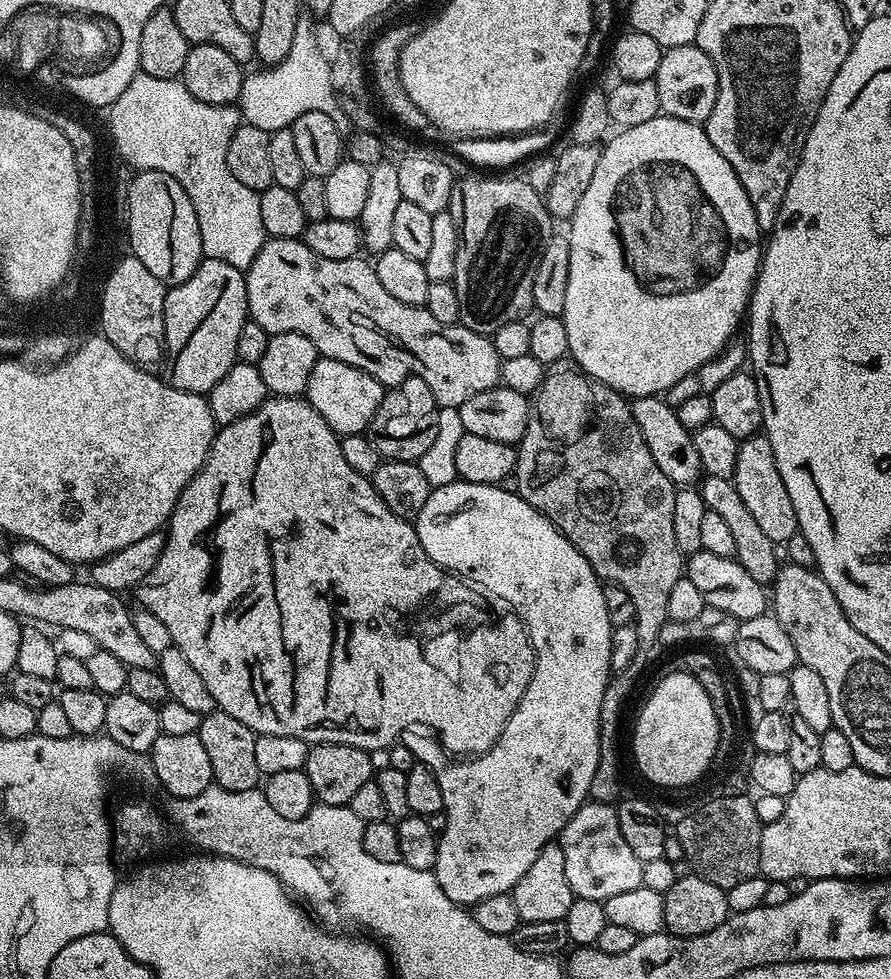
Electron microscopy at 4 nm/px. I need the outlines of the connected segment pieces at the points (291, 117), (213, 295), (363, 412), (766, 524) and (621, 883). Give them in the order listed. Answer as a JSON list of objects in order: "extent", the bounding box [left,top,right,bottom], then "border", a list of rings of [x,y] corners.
[{"extent":[238,15,355,140],"border":[[[301,15],[296,31],[296,44],[290,46],[290,54],[282,63],[265,67],[264,72],[245,75],[242,82],[242,94],[238,107],[243,123],[258,126],[258,130],[266,130],[269,134],[291,128],[294,121],[302,118],[302,114],[321,112],[334,122],[341,139],[347,140],[355,129],[342,110],[337,92],[331,86],[331,66],[329,57],[320,53],[316,45],[316,28],[312,25],[313,17]]]},{"extent":[164,260,250,394],"border":[[[221,260],[200,261],[200,264],[186,278],[186,282],[171,285],[164,294],[164,351],[168,373],[166,379],[172,387],[183,392],[206,394],[237,363],[238,334],[250,318],[248,315],[248,295],[246,294],[245,273]]]},{"extent":[306,358,385,436],"border":[[[320,358],[314,370],[310,370],[306,399],[318,414],[322,414],[337,436],[358,436],[374,418],[374,410],[378,410],[385,391],[385,385],[379,384],[369,372],[358,370],[346,362]]]},{"extent":[731,434,798,546],"border":[[[757,434],[740,441],[738,462],[734,466],[731,481],[742,503],[750,509],[750,515],[758,521],[759,528],[772,544],[784,546],[790,538],[797,536],[798,514],[794,514],[794,505],[790,503],[790,493],[782,483],[782,474],[778,474],[778,462],[774,462],[774,446],[770,446],[767,436]]]},{"extent":[558,802,644,902],"border":[[[586,802],[570,822],[566,822],[558,843],[565,859],[566,882],[570,882],[575,899],[590,898],[602,902],[614,898],[614,894],[641,887],[644,863],[634,855],[634,850],[630,850],[626,838],[622,838],[622,830],[618,830],[618,814],[612,804]]]}]

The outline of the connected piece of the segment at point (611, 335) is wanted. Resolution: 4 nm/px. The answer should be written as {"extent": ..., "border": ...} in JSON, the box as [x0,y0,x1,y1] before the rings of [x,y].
{"extent":[562,114,762,398],"border":[[[659,114],[648,122],[616,133],[616,137],[613,135],[600,148],[594,179],[590,181],[586,194],[582,194],[578,210],[574,210],[570,221],[572,229],[566,232],[570,242],[570,282],[566,286],[566,306],[562,319],[566,334],[570,337],[568,356],[576,359],[575,367],[579,371],[593,376],[625,398],[660,396],[668,393],[674,382],[686,378],[686,374],[694,374],[698,366],[713,360],[735,337],[732,335],[739,324],[741,327],[748,311],[748,301],[752,299],[752,290],[756,287],[756,273],[760,270],[762,259],[762,230],[758,226],[758,218],[754,218],[754,206],[738,174],[734,174],[730,162],[718,154],[714,142],[710,142],[701,125]]]}

